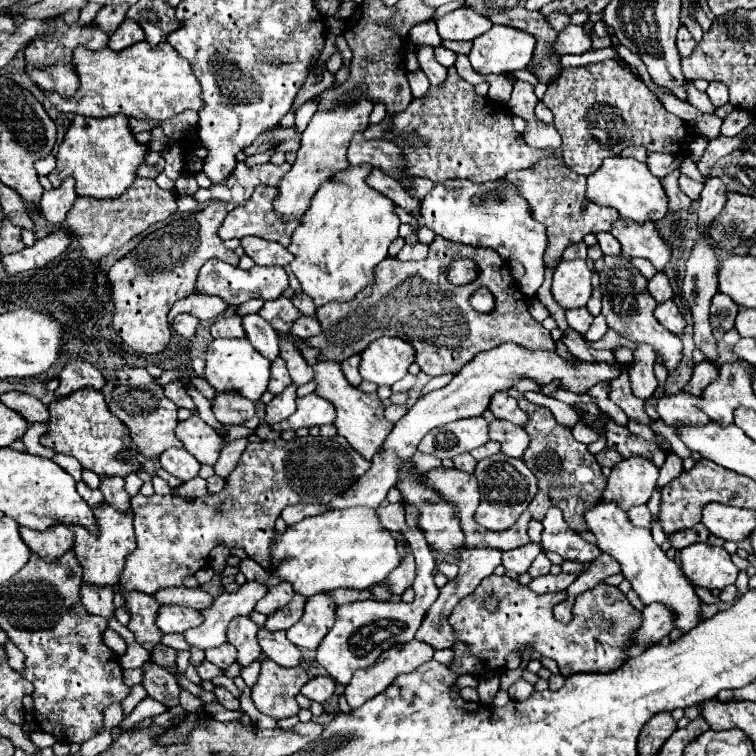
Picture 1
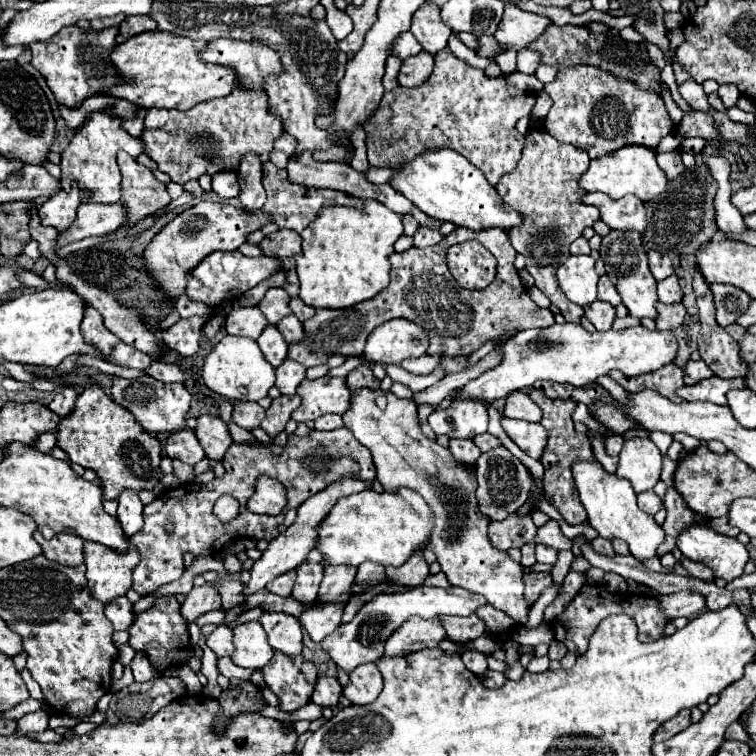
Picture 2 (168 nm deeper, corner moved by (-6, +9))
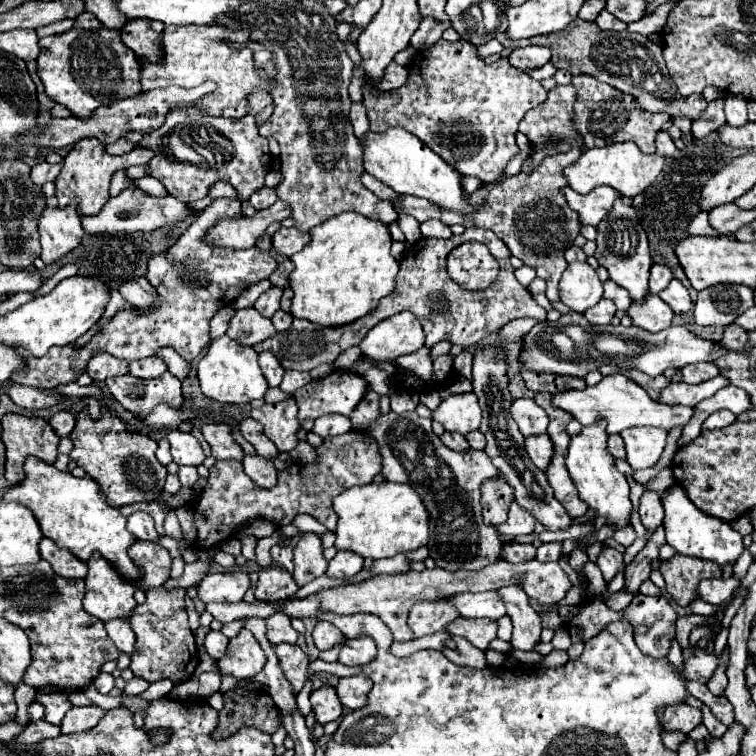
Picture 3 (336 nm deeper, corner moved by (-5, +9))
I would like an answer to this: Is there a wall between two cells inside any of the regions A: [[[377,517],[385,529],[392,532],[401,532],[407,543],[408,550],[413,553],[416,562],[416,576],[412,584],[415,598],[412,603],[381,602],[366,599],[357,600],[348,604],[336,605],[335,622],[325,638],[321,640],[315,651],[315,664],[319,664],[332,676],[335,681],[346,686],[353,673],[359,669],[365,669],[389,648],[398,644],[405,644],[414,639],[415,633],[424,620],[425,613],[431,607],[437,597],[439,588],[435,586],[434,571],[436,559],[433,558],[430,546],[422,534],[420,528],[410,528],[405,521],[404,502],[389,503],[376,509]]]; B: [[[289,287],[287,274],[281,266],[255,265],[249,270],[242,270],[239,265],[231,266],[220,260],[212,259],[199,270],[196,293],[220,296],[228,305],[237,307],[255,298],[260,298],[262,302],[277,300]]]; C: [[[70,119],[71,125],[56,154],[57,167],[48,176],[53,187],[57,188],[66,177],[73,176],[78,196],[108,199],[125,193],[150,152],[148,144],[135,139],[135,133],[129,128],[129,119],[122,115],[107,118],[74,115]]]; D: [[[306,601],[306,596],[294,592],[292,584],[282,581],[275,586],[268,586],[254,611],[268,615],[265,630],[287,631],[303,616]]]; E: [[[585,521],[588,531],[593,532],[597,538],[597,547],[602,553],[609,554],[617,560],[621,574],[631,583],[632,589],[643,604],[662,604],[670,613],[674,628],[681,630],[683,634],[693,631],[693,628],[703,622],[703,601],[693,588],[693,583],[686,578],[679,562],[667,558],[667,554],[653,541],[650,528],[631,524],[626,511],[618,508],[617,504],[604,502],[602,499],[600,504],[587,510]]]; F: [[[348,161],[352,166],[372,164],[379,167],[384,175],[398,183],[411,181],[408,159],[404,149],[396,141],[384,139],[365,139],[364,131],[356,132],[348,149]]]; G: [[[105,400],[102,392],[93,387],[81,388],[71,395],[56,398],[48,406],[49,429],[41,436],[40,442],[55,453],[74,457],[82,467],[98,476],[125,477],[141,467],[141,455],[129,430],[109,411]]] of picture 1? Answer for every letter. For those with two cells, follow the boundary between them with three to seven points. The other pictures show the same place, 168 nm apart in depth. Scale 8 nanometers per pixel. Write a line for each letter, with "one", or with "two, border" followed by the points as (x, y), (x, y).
A: one
B: one
C: one
D: two, border (295, 592), (287, 605), (268, 615)
E: one
F: one
G: one

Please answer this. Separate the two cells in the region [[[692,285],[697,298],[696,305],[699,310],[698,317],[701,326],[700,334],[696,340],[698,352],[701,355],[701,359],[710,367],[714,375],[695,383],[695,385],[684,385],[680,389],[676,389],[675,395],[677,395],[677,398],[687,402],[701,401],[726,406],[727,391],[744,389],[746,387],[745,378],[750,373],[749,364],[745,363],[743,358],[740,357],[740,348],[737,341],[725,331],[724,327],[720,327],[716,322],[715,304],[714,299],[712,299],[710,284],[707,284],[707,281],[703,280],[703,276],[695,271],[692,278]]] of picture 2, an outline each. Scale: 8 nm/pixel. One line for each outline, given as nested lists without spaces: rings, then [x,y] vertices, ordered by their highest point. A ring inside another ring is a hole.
[[[695,271],[692,278],[692,285],[697,298],[696,305],[699,310],[698,317],[701,326],[700,334],[696,340],[701,359],[717,376],[745,379],[748,377],[748,373],[750,373],[749,364],[745,363],[743,358],[740,357],[740,348],[737,341],[725,331],[724,327],[720,327],[716,322],[715,304],[714,299],[712,299],[710,284],[707,284],[707,281],[703,280],[703,276]]]
[[[713,375],[695,383],[695,385],[684,385],[675,390],[675,395],[687,402],[709,402],[714,405],[726,406],[726,393],[730,390],[744,389],[746,382],[744,378],[730,378]]]

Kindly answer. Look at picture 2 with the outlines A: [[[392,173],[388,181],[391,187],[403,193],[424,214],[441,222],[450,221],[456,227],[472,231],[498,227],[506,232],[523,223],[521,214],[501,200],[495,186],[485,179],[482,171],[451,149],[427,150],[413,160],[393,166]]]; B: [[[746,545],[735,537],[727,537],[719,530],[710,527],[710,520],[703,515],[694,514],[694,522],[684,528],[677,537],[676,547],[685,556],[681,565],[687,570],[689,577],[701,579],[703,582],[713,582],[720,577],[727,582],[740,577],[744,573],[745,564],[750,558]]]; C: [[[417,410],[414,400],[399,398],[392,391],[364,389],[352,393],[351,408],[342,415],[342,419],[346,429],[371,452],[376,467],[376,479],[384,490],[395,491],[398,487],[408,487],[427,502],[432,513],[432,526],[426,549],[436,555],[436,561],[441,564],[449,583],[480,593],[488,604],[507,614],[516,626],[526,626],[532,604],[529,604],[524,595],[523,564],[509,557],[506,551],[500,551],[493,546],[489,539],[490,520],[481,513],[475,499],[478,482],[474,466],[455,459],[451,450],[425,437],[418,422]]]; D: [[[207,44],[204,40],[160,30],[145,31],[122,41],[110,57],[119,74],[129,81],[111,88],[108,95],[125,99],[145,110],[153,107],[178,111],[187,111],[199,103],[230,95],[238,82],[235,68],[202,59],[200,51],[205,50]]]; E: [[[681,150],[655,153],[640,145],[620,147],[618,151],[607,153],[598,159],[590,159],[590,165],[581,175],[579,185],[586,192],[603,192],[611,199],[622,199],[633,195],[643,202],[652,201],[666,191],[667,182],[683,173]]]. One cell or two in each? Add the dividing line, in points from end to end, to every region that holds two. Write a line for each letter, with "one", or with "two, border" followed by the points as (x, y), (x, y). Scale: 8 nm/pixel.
A: one
B: two, border (685, 558), (702, 562), (712, 571), (715, 577)
C: one
D: one
E: two, border (656, 153), (656, 163), (668, 179)

